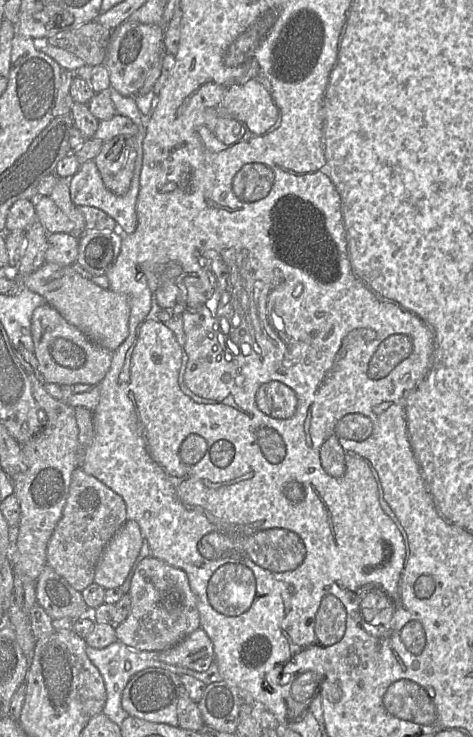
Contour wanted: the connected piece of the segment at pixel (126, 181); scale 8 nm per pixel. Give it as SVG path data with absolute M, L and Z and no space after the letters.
M118 135L103 142L93 160L107 189L116 195L124 195L129 190L136 157L135 137Z

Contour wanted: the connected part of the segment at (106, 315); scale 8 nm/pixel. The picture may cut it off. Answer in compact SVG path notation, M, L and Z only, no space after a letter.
M45 262L27 277L18 278L22 288L27 288L54 307L71 325L77 327L91 341L115 351L129 334L130 300L126 294L101 288L82 277L70 265Z

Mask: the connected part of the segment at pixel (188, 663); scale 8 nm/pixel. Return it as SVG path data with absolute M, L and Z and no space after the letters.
M200 627L173 647L160 651L160 660L170 665L206 671L214 660L214 648L207 633Z

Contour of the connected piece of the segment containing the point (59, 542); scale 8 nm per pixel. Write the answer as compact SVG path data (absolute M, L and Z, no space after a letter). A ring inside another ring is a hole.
M76 468L71 476L69 495L61 519L47 545L46 562L75 590L81 592L94 582L97 563L109 541L128 520L123 498L92 475Z

